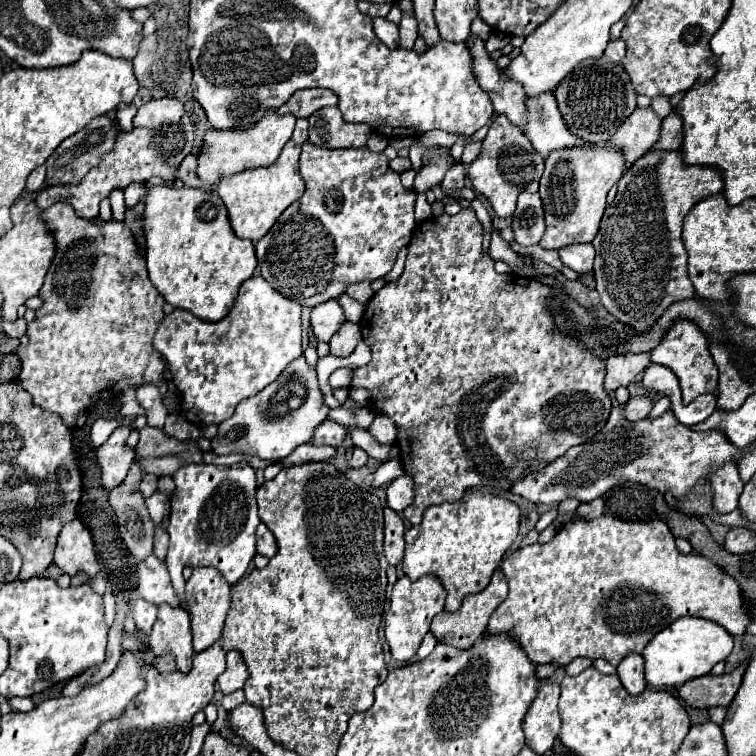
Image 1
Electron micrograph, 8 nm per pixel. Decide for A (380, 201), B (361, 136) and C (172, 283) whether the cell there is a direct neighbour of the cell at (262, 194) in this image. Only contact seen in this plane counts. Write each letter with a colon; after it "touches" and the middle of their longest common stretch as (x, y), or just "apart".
A: touches (292, 202)
B: touches (308, 128)
C: touches (229, 219)

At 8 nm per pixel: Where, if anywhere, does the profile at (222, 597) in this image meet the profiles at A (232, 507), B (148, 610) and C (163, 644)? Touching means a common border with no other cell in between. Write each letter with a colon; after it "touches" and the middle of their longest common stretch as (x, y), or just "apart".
A: touches (215, 568)
B: apart
C: touches (191, 631)

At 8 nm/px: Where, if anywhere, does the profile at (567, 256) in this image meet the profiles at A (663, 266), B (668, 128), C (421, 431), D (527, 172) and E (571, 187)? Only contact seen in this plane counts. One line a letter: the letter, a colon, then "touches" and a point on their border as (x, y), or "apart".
A: touches (594, 257)
B: apart
C: apart
D: apart
E: touches (575, 244)

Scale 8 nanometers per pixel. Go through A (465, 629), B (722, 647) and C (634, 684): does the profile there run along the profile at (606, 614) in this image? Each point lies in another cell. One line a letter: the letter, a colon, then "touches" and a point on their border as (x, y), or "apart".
A: touches (503, 601)
B: touches (689, 616)
C: touches (627, 656)

